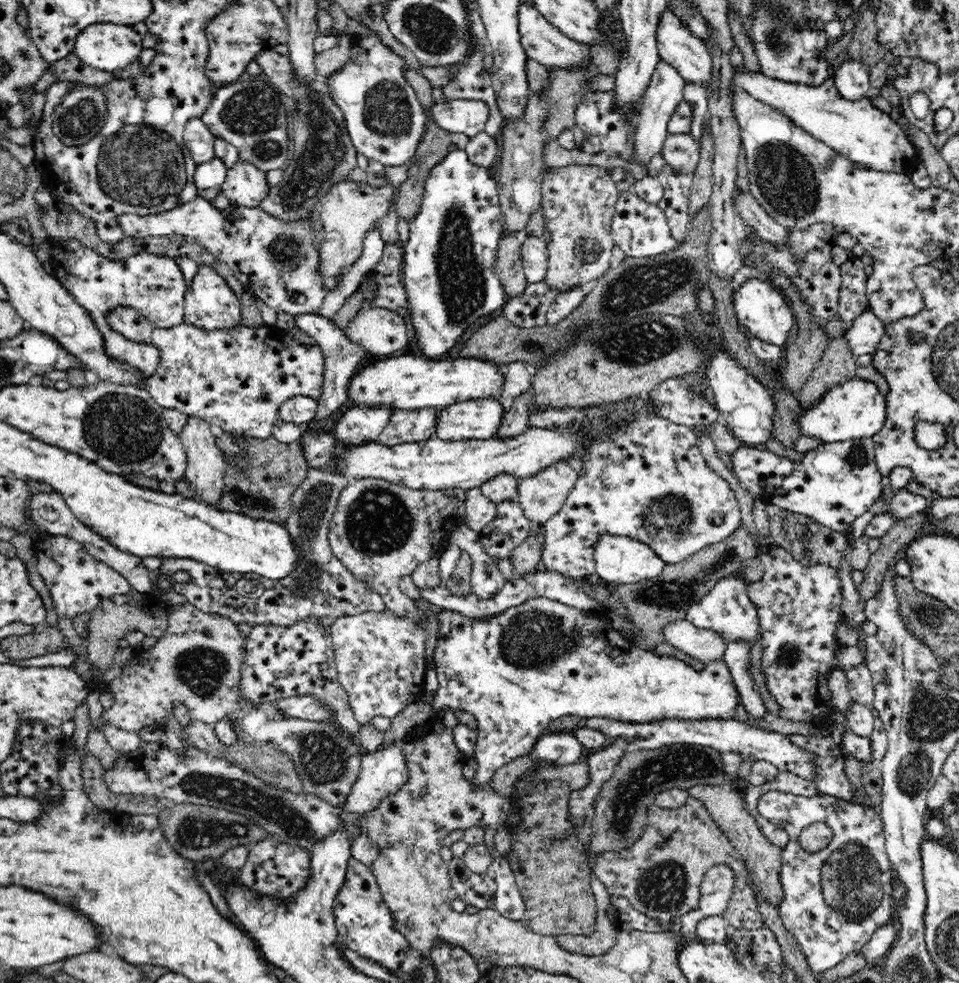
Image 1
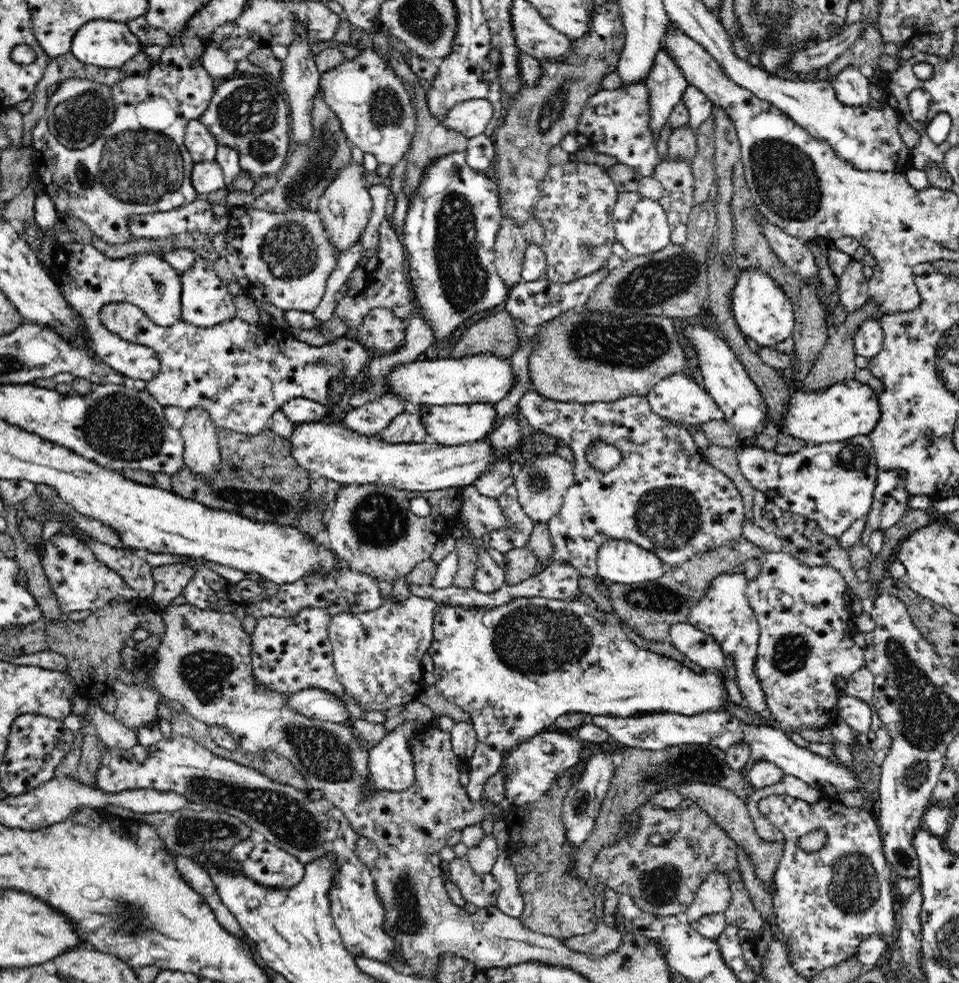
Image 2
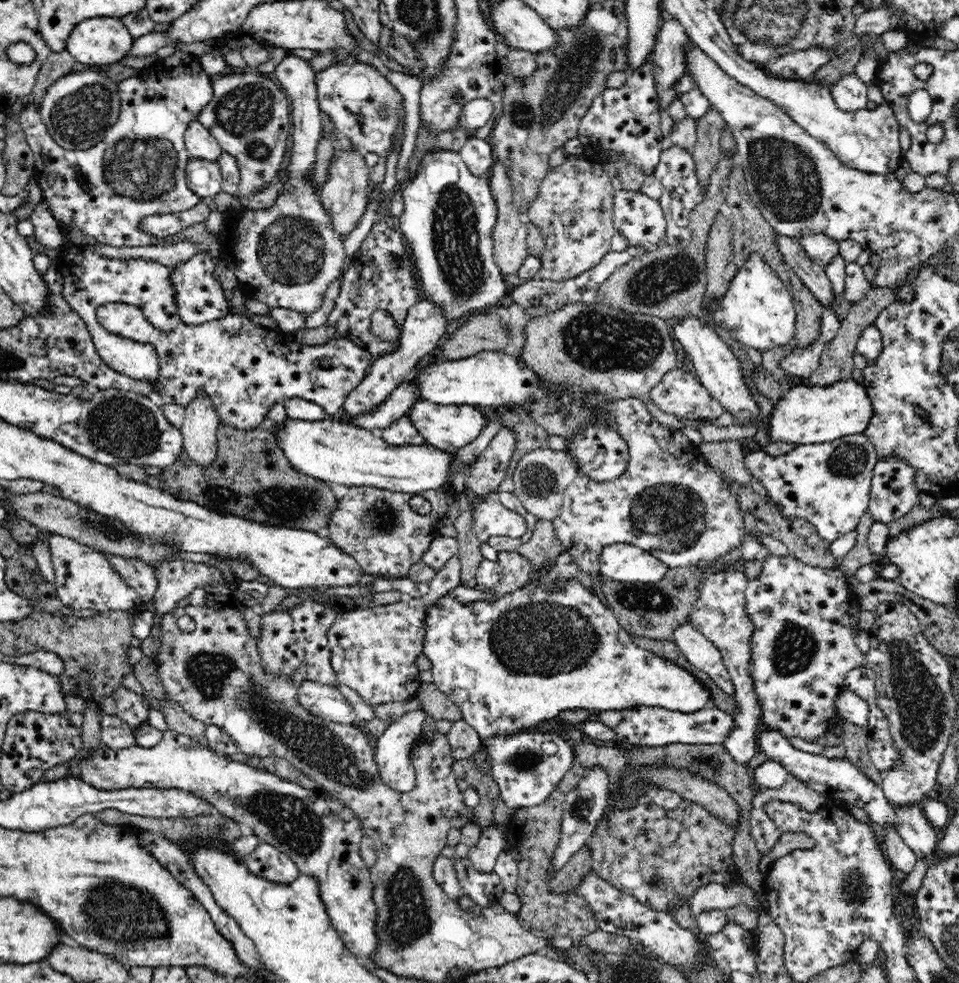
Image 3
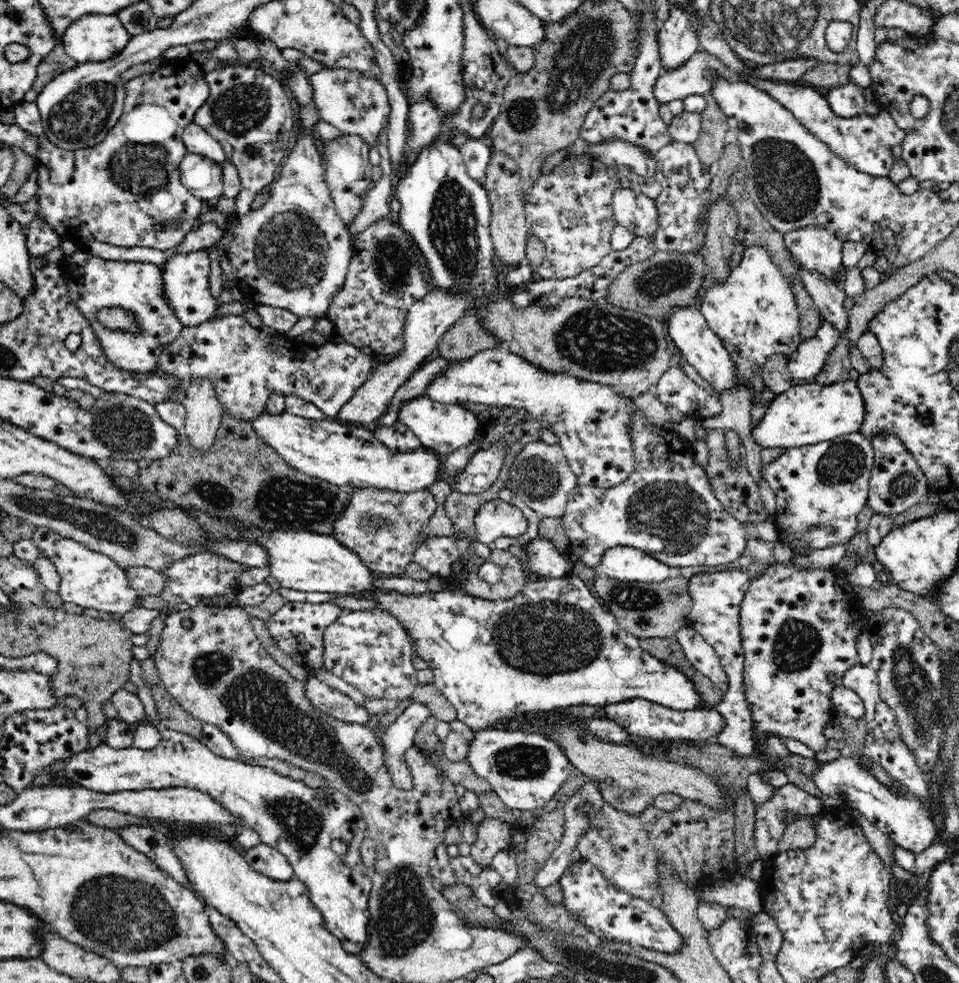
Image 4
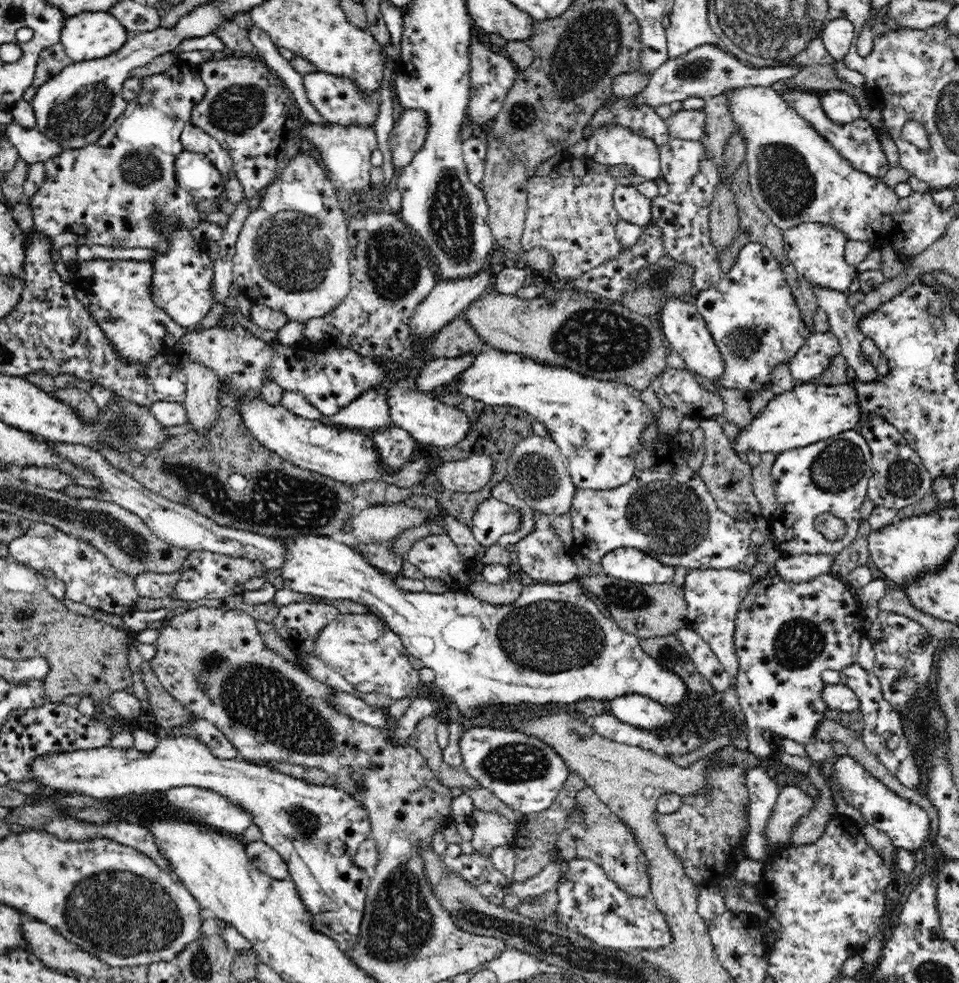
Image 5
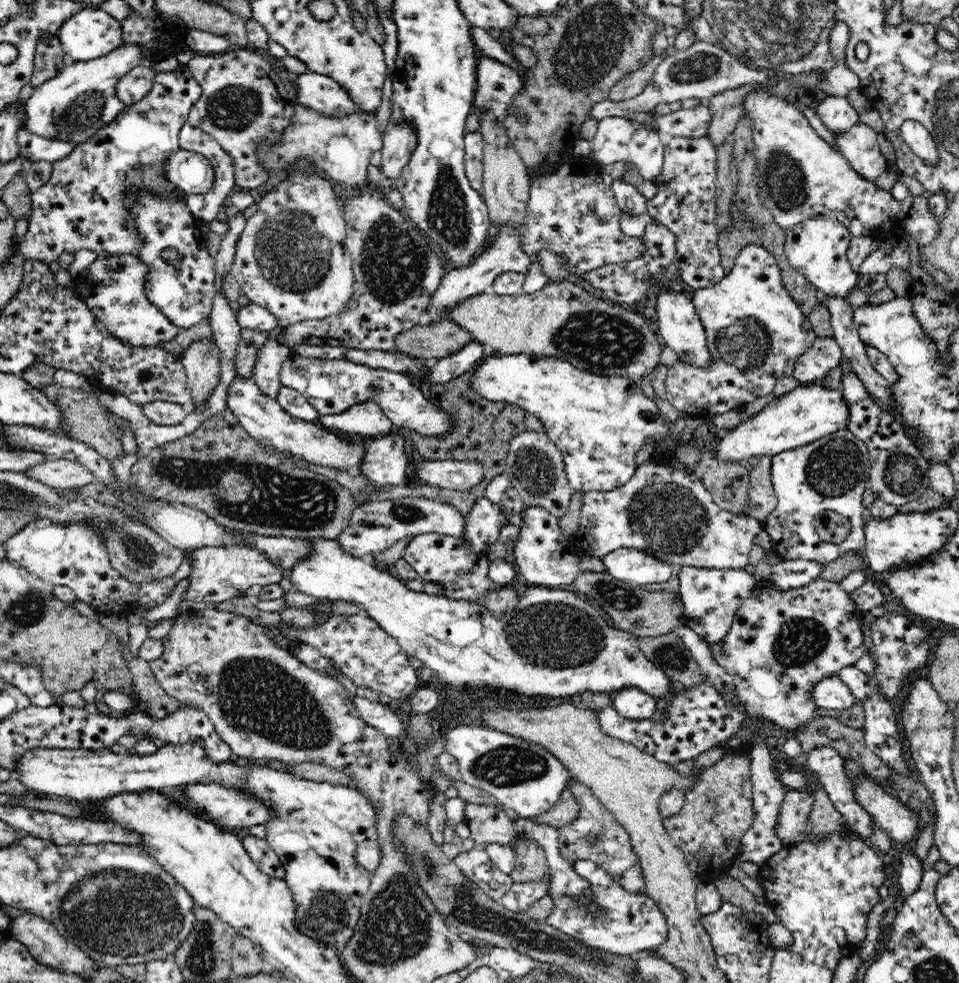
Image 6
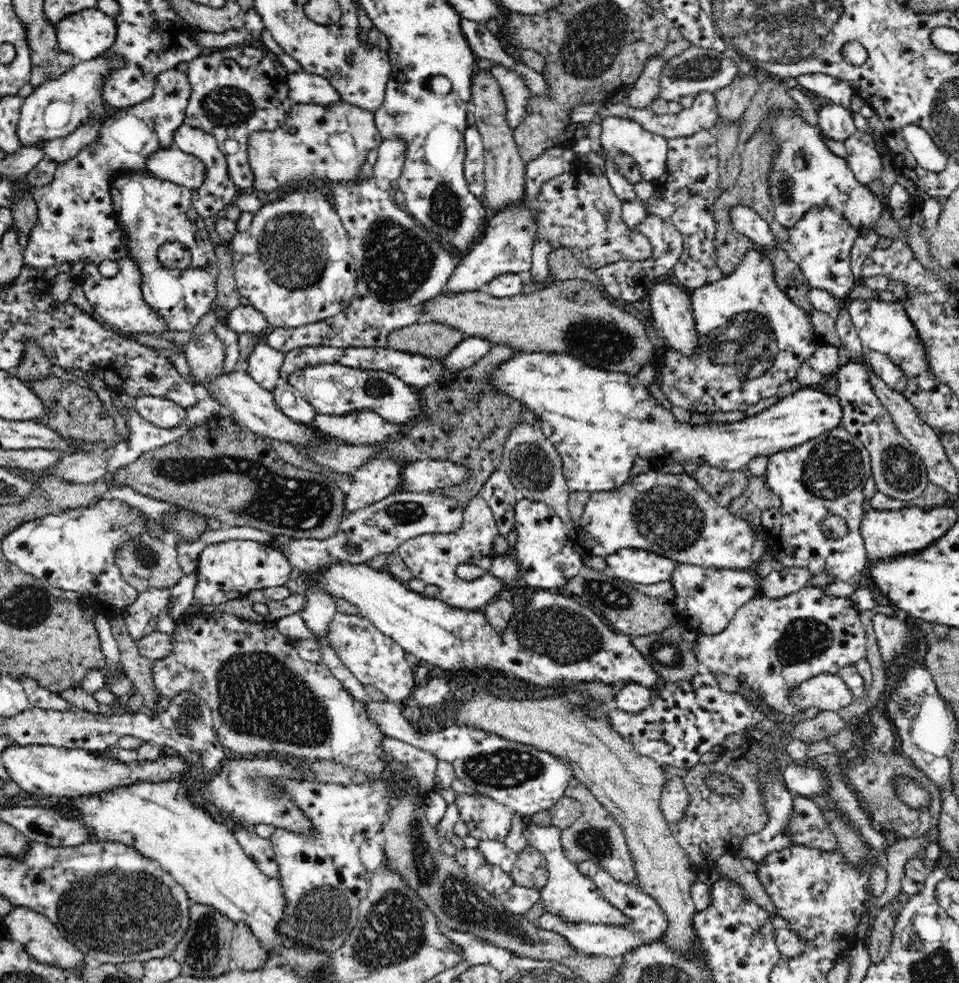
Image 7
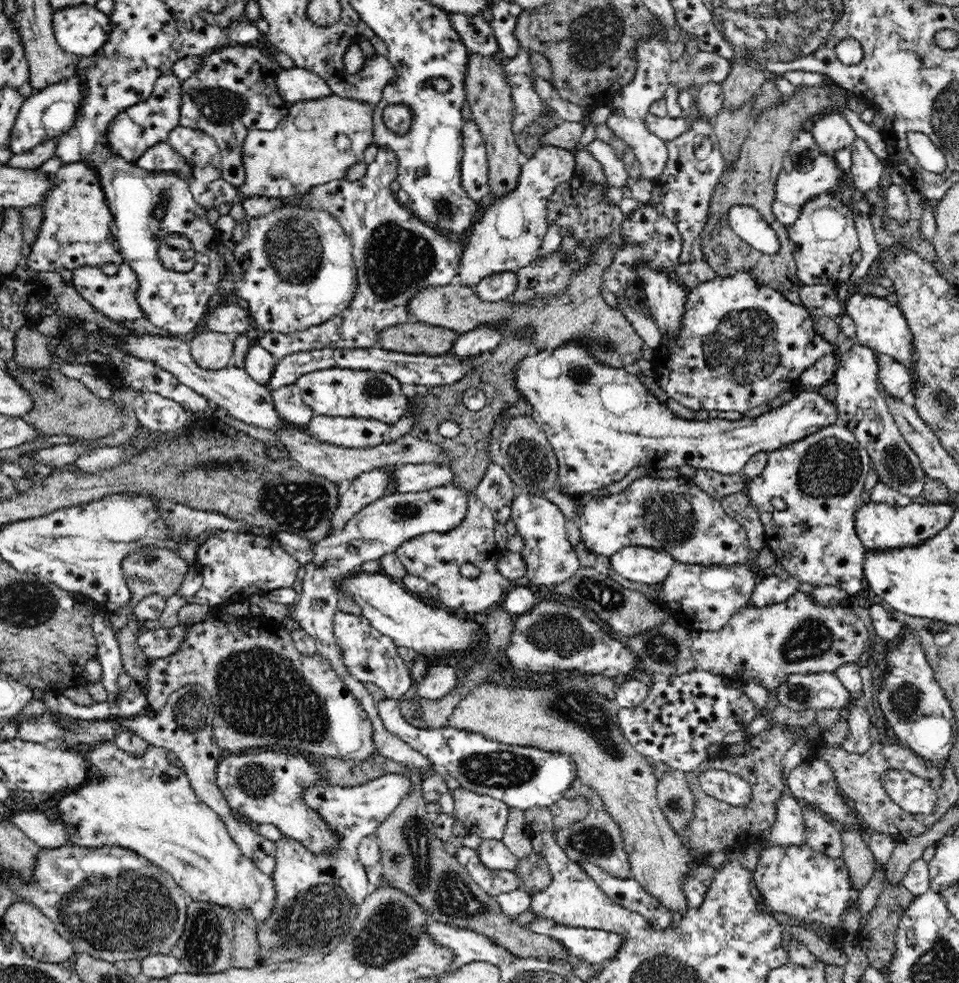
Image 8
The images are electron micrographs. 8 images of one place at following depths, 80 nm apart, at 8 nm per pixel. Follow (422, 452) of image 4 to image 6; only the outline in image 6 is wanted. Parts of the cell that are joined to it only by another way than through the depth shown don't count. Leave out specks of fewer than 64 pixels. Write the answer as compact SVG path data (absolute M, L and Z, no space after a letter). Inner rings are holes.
M238 376L227 390L227 407L238 418L242 428L249 435L264 443L265 445L278 448L278 451L286 450L310 464L322 464L328 468L338 468L335 472L344 471L348 474L361 474L361 464L365 460L364 444L362 442L350 442L344 440L344 437L336 436L334 432L326 432L320 428L320 424L312 424L312 421L306 421L300 417L294 417L288 413L279 402L264 394L260 387L250 378L241 378ZM350 468L360 468L360 470L350 470Z

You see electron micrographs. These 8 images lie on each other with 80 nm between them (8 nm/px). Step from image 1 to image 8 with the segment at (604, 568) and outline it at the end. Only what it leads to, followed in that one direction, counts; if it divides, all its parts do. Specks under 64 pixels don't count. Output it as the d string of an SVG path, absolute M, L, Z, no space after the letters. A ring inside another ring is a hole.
M628 546L609 558L611 569L629 581L658 585L668 578L677 563L662 550Z

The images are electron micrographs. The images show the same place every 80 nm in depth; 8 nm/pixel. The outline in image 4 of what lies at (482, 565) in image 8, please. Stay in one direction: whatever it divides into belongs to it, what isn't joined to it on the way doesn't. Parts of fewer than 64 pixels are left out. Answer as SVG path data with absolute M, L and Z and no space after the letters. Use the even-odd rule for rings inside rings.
M500 499L484 503L476 513L475 529L477 541L484 545L492 546L492 542L502 537L516 538L527 531L528 523L524 513L518 507ZM432 537L422 542L413 562L440 580L453 578L453 565L460 560L455 537Z

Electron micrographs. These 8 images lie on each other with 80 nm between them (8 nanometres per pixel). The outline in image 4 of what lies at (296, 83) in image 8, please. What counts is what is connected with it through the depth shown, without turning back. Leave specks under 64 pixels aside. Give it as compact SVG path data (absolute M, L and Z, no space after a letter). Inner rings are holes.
M323 69L310 77L312 89L314 89L314 105L318 108L320 119L338 128L341 134L362 138L363 142L371 148L377 148L381 144L381 134L385 132L390 122L390 98L386 87L381 80L370 79L370 76L360 71L350 69L329 70Z

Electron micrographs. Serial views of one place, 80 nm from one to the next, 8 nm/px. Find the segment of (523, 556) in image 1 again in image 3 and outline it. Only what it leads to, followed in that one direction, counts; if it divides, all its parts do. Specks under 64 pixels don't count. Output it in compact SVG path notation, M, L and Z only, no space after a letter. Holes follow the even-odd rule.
M499 551L498 560L496 562L498 562L498 564L500 564L500 567L502 568L502 578L500 578L500 581L499 581L499 583L500 583L499 589L494 590L494 591L493 590L485 591L485 588L483 588L482 586L476 585L475 581L470 582L468 585L464 585L464 586L472 587L472 588L480 590L480 591L492 593L492 595L496 595L496 597L502 597L502 596L505 596L506 594L511 594L511 593L514 593L515 591L521 590L522 588L524 588L527 585L527 583L529 581L531 581L530 574L532 574L534 572L534 568L532 567L532 565L530 565L530 561L528 561L528 559L524 559L524 557L522 557L522 555L518 555L518 552Z

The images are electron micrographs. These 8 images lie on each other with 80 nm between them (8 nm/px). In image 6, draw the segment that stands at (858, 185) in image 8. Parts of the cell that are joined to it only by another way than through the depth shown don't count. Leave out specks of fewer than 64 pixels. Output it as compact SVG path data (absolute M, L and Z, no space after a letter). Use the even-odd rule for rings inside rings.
M858 122L846 132L834 132L839 152L850 166L866 180L874 181L887 170L887 160L880 152L877 134Z

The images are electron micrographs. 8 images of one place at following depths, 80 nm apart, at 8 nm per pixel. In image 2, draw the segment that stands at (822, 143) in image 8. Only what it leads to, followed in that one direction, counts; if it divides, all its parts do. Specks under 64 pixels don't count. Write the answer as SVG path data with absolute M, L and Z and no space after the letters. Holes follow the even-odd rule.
M847 67L832 80L838 101L848 107L866 105L870 97L871 82L858 67Z

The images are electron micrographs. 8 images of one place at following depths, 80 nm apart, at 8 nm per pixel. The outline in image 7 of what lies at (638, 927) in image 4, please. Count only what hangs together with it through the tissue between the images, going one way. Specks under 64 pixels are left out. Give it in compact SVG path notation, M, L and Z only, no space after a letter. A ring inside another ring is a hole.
M584 861L577 863L578 870L594 881L602 897L628 917L626 926L612 926L611 924L588 924L585 921L566 919L564 915L546 912L538 919L538 925L544 930L557 931L577 950L586 956L603 956L608 958L622 957L626 952L634 950L637 946L648 944L652 941L660 941L667 930L668 919L662 907L646 894L638 884L626 884L610 876L608 871L594 864Z

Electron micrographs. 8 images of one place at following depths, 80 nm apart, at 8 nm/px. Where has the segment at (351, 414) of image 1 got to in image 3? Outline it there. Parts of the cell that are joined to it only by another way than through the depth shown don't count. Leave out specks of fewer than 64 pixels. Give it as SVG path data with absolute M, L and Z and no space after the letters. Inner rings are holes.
M403 382L378 406L372 407L370 411L363 411L362 414L352 415L350 423L378 433L378 430L390 426L395 420L406 415L409 408L418 400L415 386Z

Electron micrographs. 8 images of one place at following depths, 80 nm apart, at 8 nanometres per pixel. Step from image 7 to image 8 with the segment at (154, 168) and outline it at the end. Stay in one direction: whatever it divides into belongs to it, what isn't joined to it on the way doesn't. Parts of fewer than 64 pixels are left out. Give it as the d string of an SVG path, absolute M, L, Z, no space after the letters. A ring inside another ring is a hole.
M159 143L146 150L142 157L134 162L136 166L151 171L172 171L176 177L189 183L191 179L191 166L177 151L167 143Z

